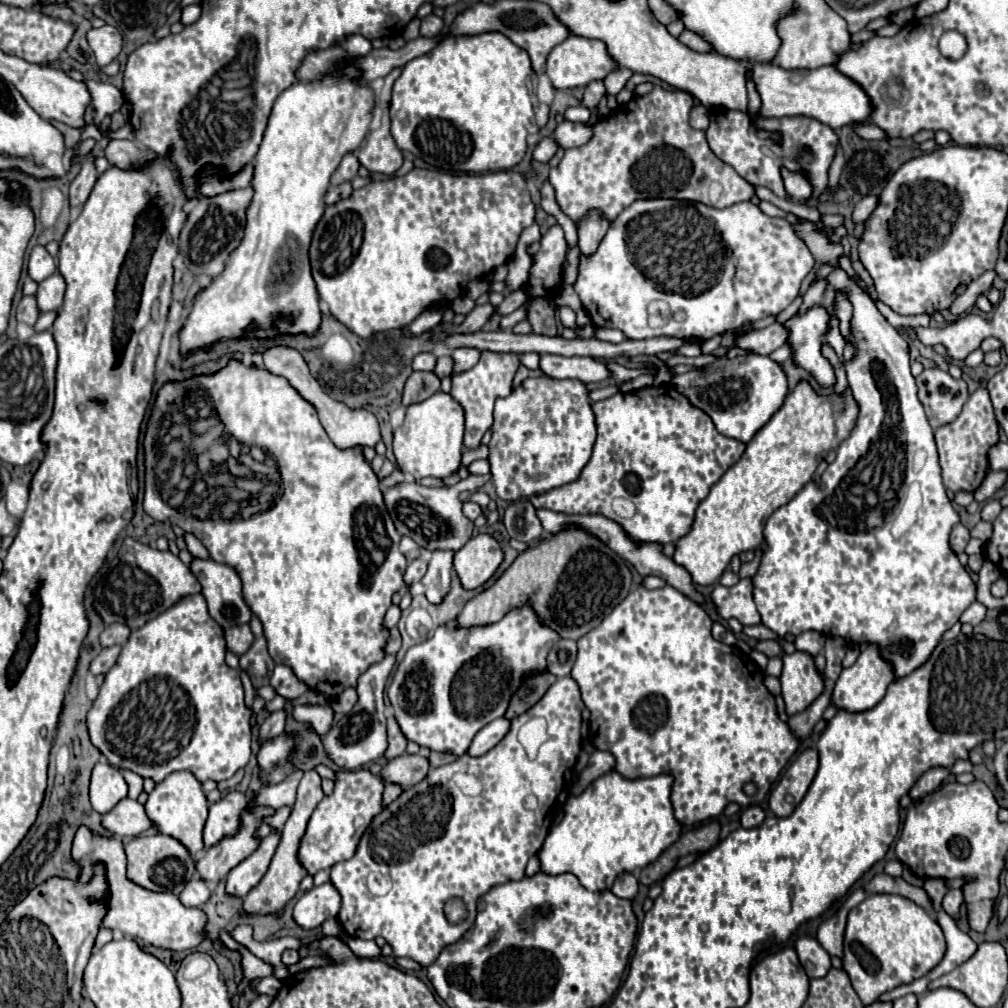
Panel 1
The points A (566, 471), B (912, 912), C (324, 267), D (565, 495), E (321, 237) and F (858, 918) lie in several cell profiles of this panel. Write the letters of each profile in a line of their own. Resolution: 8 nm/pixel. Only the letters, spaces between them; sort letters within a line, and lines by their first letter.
A
B F
C E
D

